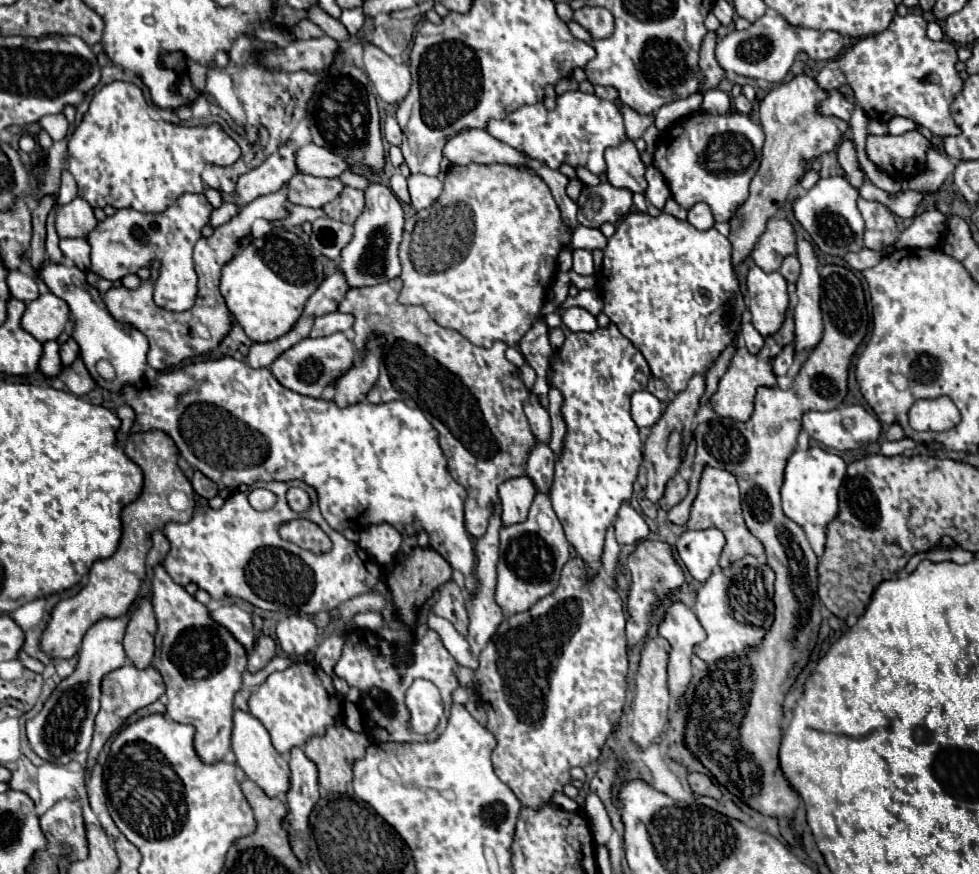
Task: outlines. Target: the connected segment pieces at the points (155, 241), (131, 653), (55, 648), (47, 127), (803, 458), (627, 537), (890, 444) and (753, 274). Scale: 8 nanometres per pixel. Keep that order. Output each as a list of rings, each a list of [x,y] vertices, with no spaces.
[[[184,193],[174,205],[162,213],[140,213],[134,209],[118,209],[112,217],[106,217],[88,233],[92,247],[92,265],[98,277],[108,281],[120,281],[128,273],[136,273],[140,267],[150,267],[152,261],[160,263],[154,301],[168,311],[186,311],[194,305],[198,277],[192,263],[192,249],[202,237],[202,227],[210,221],[212,207],[202,193]]]
[[[146,597],[134,611],[124,635],[124,651],[134,667],[138,669],[150,667],[156,649],[154,635],[156,635],[156,619],[152,613],[150,597]]]
[[[164,431],[134,433],[128,439],[124,451],[144,471],[142,495],[134,503],[126,505],[122,511],[122,539],[120,539],[118,551],[104,561],[96,561],[96,565],[92,565],[92,569],[90,569],[90,583],[78,595],[74,595],[70,599],[62,599],[54,607],[52,619],[46,627],[46,631],[42,633],[42,641],[40,641],[42,649],[50,657],[68,659],[68,657],[76,655],[80,649],[80,641],[82,641],[84,633],[88,631],[88,627],[92,627],[102,617],[114,619],[114,617],[124,615],[128,611],[128,607],[132,605],[132,601],[136,599],[140,585],[146,577],[146,555],[152,547],[152,539],[150,539],[152,533],[156,529],[164,527],[168,521],[184,523],[192,517],[192,507],[186,511],[174,511],[168,505],[170,491],[176,491],[176,489],[184,491],[190,499],[194,497],[194,491],[192,491],[188,477],[178,467],[180,451]]]
[[[62,113],[42,117],[42,119],[40,119],[40,125],[42,125],[42,129],[52,137],[52,141],[60,141],[60,139],[64,139],[66,133],[68,133],[68,121],[66,121],[66,117],[64,117]]]
[[[810,447],[806,451],[796,449],[788,459],[784,485],[782,485],[782,509],[788,519],[804,527],[806,523],[826,527],[838,515],[838,487],[846,475],[846,463],[842,457],[822,451],[820,447]]]
[[[622,503],[622,507],[618,509],[614,517],[614,529],[616,529],[616,541],[620,545],[626,543],[634,545],[648,537],[648,525],[644,517],[630,503]]]
[[[908,437],[906,439],[900,439],[900,441],[882,441],[880,453],[884,457],[894,457],[894,455],[902,455],[904,451],[908,451],[912,447],[916,447],[916,443],[912,439],[908,439]]]
[[[752,265],[746,277],[748,287],[748,309],[752,313],[752,325],[756,325],[762,337],[774,335],[788,311],[786,281],[780,273],[764,273]]]

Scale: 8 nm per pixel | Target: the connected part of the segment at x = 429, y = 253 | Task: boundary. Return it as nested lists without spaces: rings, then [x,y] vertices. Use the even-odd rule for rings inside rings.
[[[454,165],[448,169],[446,179],[444,179],[444,191],[442,195],[432,203],[430,209],[426,209],[426,217],[416,219],[414,215],[414,227],[410,229],[410,233],[406,233],[406,225],[404,225],[404,239],[400,243],[400,261],[402,261],[402,275],[400,279],[404,281],[404,287],[400,291],[398,301],[402,305],[420,305],[424,307],[430,317],[448,329],[454,329],[458,333],[462,333],[470,343],[478,345],[478,347],[490,347],[494,341],[502,341],[510,347],[518,345],[518,341],[524,337],[524,333],[540,319],[540,309],[546,303],[546,289],[550,279],[546,281],[542,277],[542,265],[544,261],[550,257],[548,249],[554,247],[554,241],[548,239],[548,227],[546,225],[564,225],[560,209],[548,189],[548,185],[544,185],[544,181],[540,181],[540,177],[528,173],[528,171],[520,171],[520,169],[512,169],[510,165]]]

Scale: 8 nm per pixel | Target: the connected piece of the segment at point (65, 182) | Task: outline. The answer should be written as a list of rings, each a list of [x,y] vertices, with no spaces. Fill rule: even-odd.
[[[64,169],[64,173],[62,173],[62,187],[60,187],[60,195],[58,195],[58,205],[66,205],[66,203],[70,203],[76,197],[78,197],[76,181],[70,175],[70,171]]]

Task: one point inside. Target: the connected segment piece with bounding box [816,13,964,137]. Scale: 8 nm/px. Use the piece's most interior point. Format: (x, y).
(901, 72)

